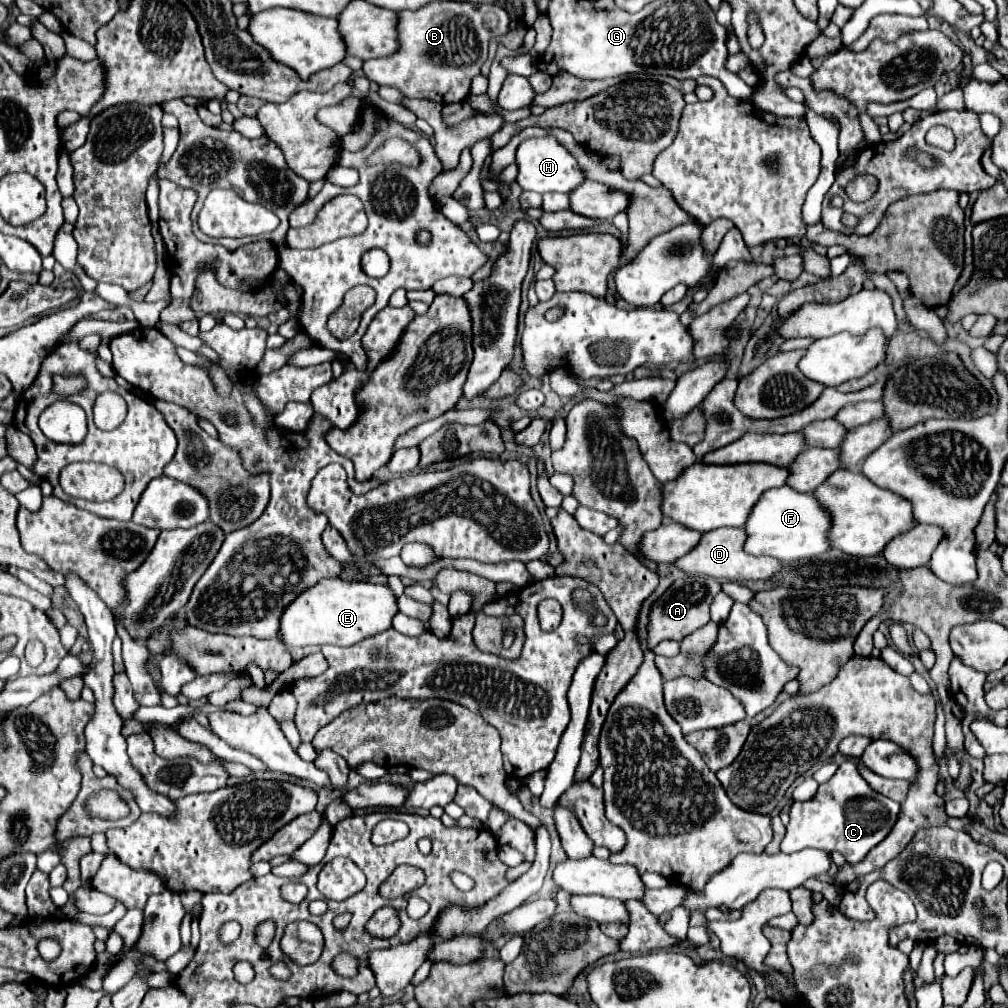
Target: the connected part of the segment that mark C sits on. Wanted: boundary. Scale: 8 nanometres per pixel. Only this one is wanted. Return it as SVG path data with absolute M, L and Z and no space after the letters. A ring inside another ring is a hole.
M846 760L840 764L836 774L820 784L816 796L810 802L794 802L790 808L790 824L786 826L786 836L782 840L782 852L796 852L804 848L820 848L826 852L842 852L846 862L856 864L860 862L876 844L880 844L888 832L892 830L896 816L900 812L900 804L886 798L878 796L866 780L858 774L856 764L852 760ZM876 796L878 800L870 800ZM848 802L854 802L852 808L848 808Z

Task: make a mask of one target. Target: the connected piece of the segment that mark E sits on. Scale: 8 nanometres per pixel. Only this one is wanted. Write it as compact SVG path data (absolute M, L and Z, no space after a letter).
M322 578L298 594L280 618L280 640L290 648L300 646L352 646L368 636L374 636L392 626L392 616L398 612L396 596L388 586L372 582L350 582L340 578Z

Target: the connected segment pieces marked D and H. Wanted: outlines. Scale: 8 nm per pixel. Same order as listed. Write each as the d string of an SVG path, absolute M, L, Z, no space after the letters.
M718 528L702 534L702 542L690 550L690 554L678 558L674 564L678 570L690 572L690 574L706 574L718 580L730 580L730 582L740 582L740 580L766 580L772 574L780 570L780 562L776 558L756 558L750 556L742 550L746 540L746 532L742 528Z
M528 138L516 150L516 166L518 176L516 182L522 190L532 190L538 194L544 192L572 192L580 182L584 182L584 174L576 162L576 158L560 146L554 138Z

